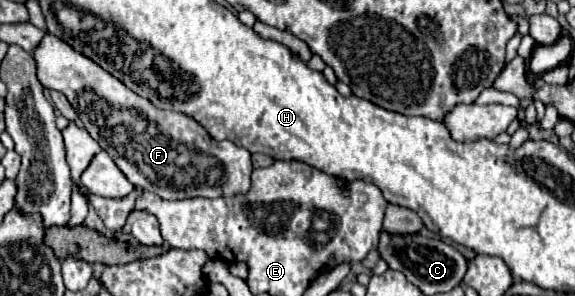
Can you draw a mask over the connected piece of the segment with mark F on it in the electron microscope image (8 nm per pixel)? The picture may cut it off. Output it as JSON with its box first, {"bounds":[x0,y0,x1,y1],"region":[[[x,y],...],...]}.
{"bounds":[34,34,254,200],"region":[[[46,34],[34,50],[34,60],[42,86],[68,96],[88,134],[110,154],[136,188],[154,192],[164,200],[194,196],[218,198],[250,190],[250,174],[254,168],[246,148],[230,140],[212,140],[196,120],[182,112],[156,108],[148,98],[138,96],[118,78],[52,34]]]}

